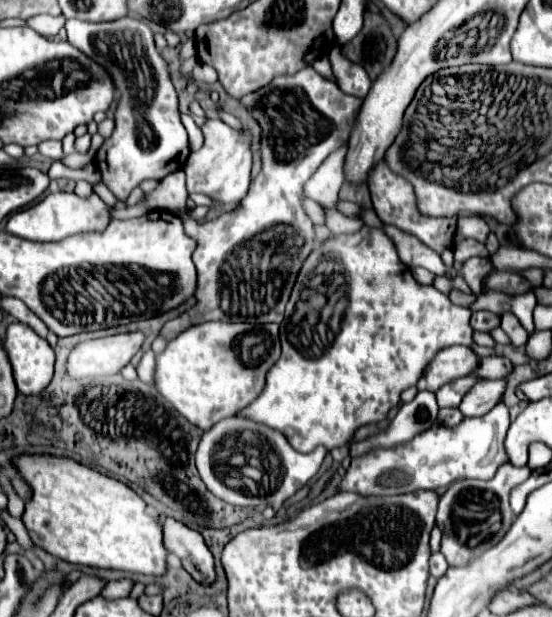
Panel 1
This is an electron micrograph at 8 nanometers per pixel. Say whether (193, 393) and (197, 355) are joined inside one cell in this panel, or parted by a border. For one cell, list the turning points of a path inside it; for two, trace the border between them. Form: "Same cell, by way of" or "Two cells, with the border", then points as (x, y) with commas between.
Same cell, by way of (191, 373)

